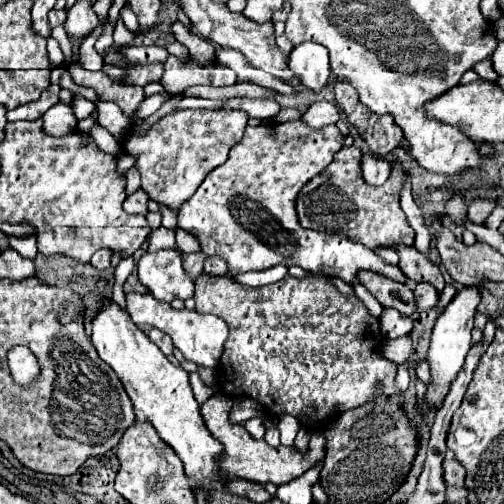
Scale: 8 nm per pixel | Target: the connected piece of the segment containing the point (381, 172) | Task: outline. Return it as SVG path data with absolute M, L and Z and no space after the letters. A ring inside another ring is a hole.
M366 153L362 155L362 173L368 185L384 185L390 177L390 163L378 155Z

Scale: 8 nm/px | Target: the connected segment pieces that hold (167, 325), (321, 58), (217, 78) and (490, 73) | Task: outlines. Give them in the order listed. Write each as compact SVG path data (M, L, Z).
M128 293L126 301L128 301L128 313L130 313L132 321L136 325L148 323L148 325L158 327L164 333L168 333L172 337L172 341L174 341L174 347L180 349L180 353L184 355L186 361L194 361L196 365L210 367L210 369L214 369L218 365L220 355L222 355L222 345L224 345L224 341L228 337L228 325L220 317L216 317L216 315L200 315L200 313L188 311L188 309L176 311L168 303L152 299L150 293L146 293L146 295Z
M304 41L296 45L288 55L290 69L300 77L302 85L310 87L312 91L322 91L326 85L330 67L328 67L328 51L322 45L312 41Z
M170 55L164 63L164 75L160 83L170 95L178 95L192 85L234 85L234 71L220 63L198 65L196 61L178 61L174 55Z
M488 59L488 61L482 61L480 65L476 65L474 71L476 71L482 79L488 79L488 81L496 81L496 79L498 79L496 71L492 69L492 61L490 61L490 59Z

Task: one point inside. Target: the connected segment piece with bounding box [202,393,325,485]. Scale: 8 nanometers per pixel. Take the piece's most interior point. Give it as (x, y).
(244, 458)

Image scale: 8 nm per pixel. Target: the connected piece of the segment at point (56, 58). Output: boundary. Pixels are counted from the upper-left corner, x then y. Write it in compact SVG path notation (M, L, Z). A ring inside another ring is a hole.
M48 37L48 59L53 66L60 67L64 63L64 55L60 51L60 45L54 37Z

